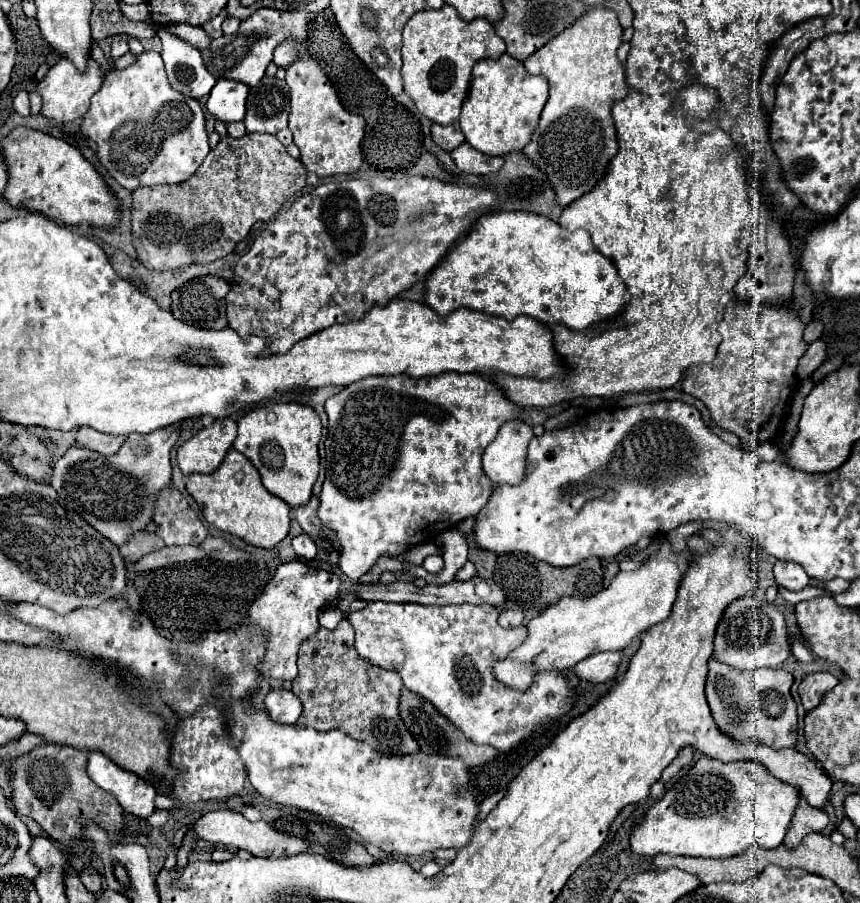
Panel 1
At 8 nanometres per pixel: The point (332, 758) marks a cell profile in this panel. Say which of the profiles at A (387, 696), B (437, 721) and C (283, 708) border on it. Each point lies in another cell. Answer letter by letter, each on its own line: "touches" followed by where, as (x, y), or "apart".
A: touches (357, 739)
B: touches (448, 756)
C: touches (273, 720)

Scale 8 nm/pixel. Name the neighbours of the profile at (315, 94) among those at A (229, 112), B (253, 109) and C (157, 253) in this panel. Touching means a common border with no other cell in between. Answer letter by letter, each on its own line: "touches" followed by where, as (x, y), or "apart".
A: apart
B: touches (288, 101)
C: touches (303, 165)

